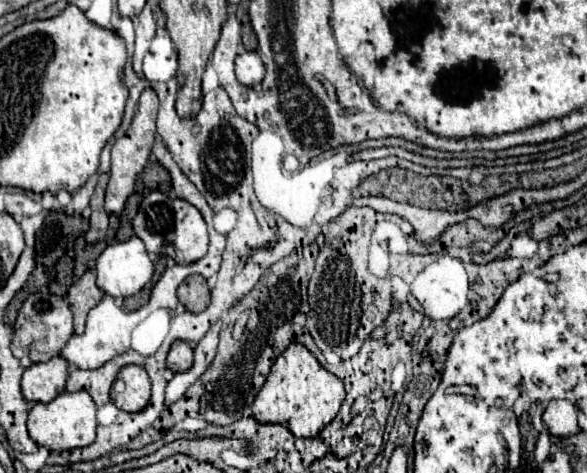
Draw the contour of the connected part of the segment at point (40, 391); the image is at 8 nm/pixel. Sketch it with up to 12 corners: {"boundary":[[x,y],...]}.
{"boundary":[[62,356],[24,370],[26,400],[52,400],[68,380]]}

